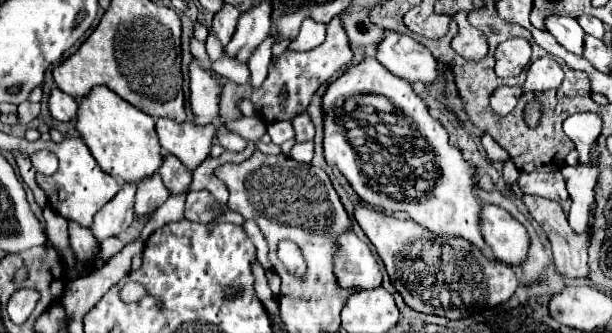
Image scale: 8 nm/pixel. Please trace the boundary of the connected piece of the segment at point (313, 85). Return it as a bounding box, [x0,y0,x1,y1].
[220,17,352,121]

